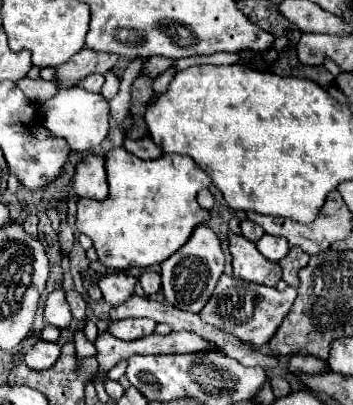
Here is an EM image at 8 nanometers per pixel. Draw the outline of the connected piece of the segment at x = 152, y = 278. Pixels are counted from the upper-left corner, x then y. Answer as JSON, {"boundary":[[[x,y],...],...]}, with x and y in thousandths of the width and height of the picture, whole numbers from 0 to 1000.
{"boundary":[[[411,669],[394,684],[394,699],[399,699],[399,709],[405,709],[405,719],[416,728],[433,728],[433,723],[445,723],[456,714],[456,684],[450,684],[445,669]]]}

